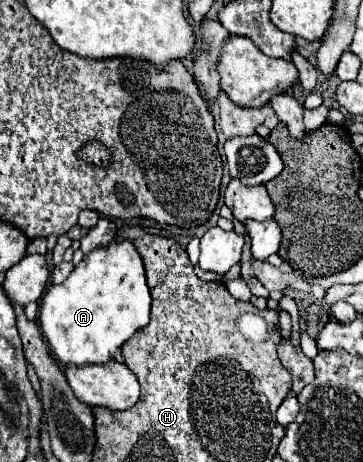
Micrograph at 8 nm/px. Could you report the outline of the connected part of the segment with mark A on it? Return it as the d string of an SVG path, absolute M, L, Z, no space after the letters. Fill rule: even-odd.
M125 239L125 241L111 241L107 247L97 247L95 251L85 255L79 265L75 265L75 269L63 283L51 285L41 299L39 323L59 363L87 365L87 363L111 361L113 355L119 351L119 347L129 337L133 337L137 329L149 323L149 311L151 311L151 295L145 281L143 259L137 247Z

